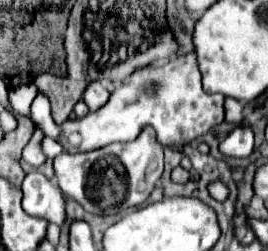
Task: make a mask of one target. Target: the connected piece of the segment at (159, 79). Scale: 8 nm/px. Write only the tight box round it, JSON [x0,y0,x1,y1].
[31,52,225,154]

